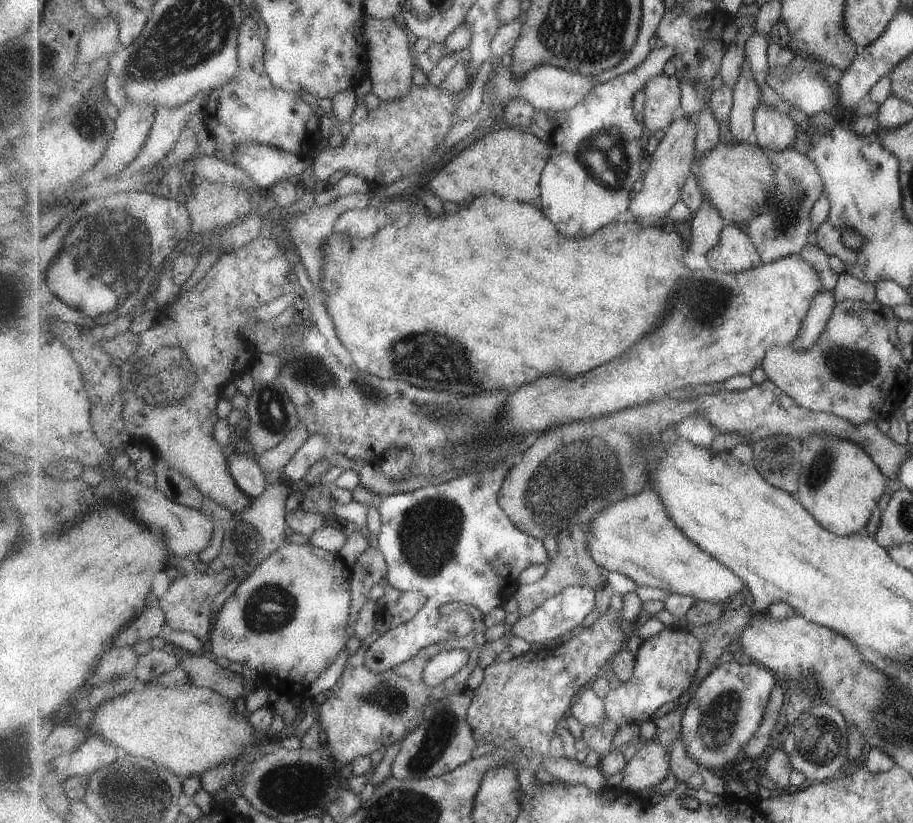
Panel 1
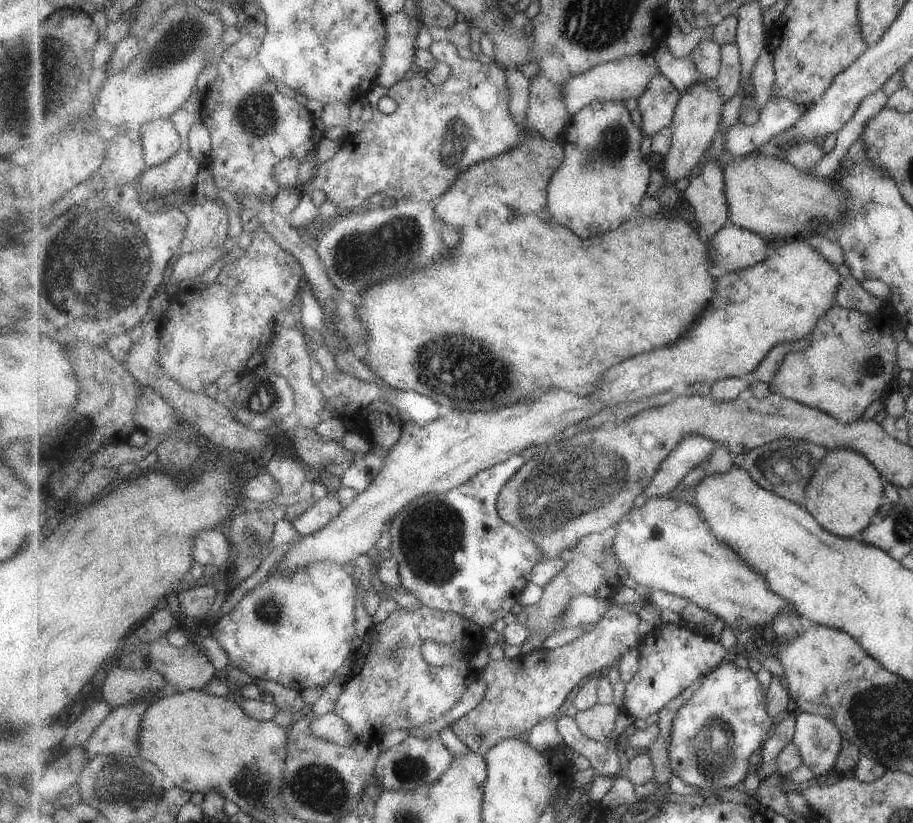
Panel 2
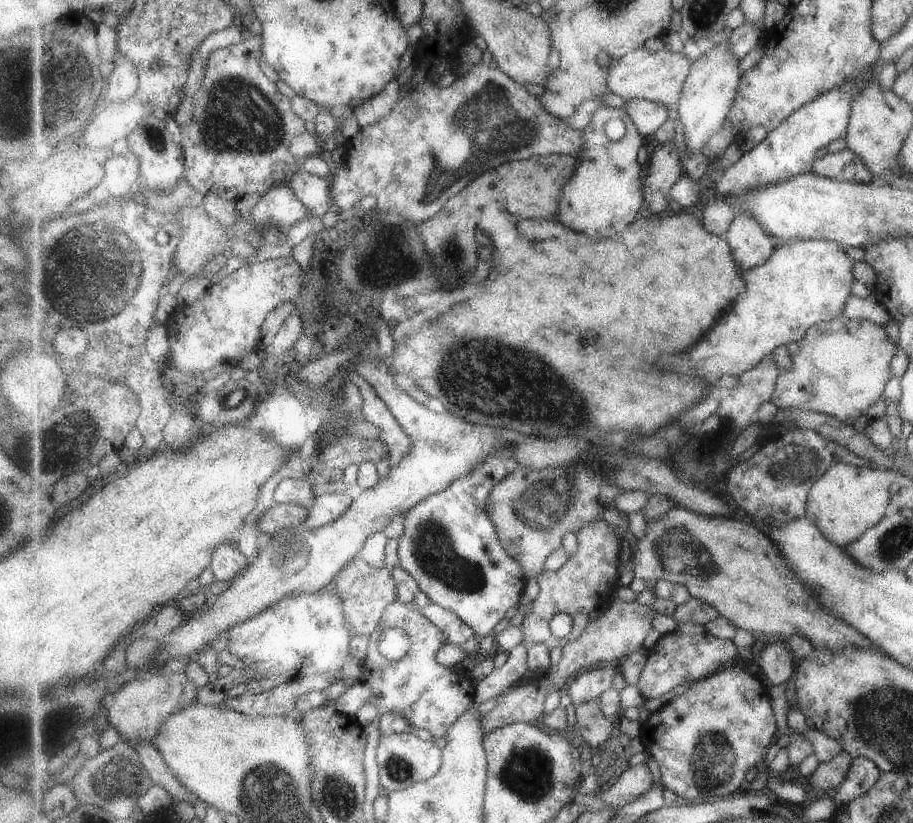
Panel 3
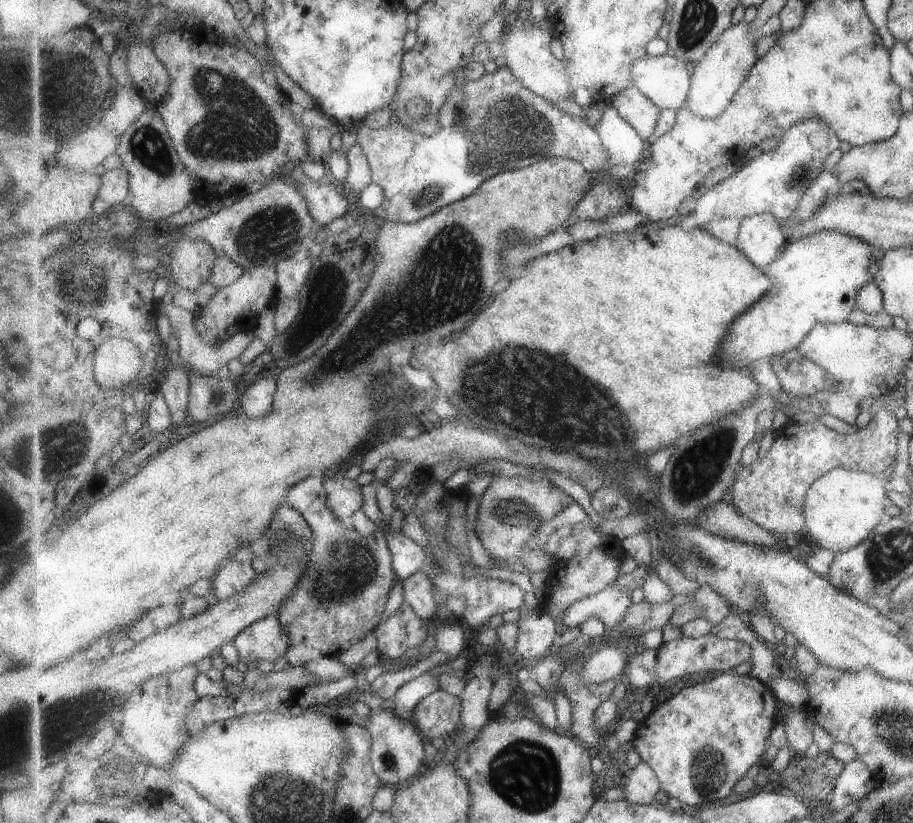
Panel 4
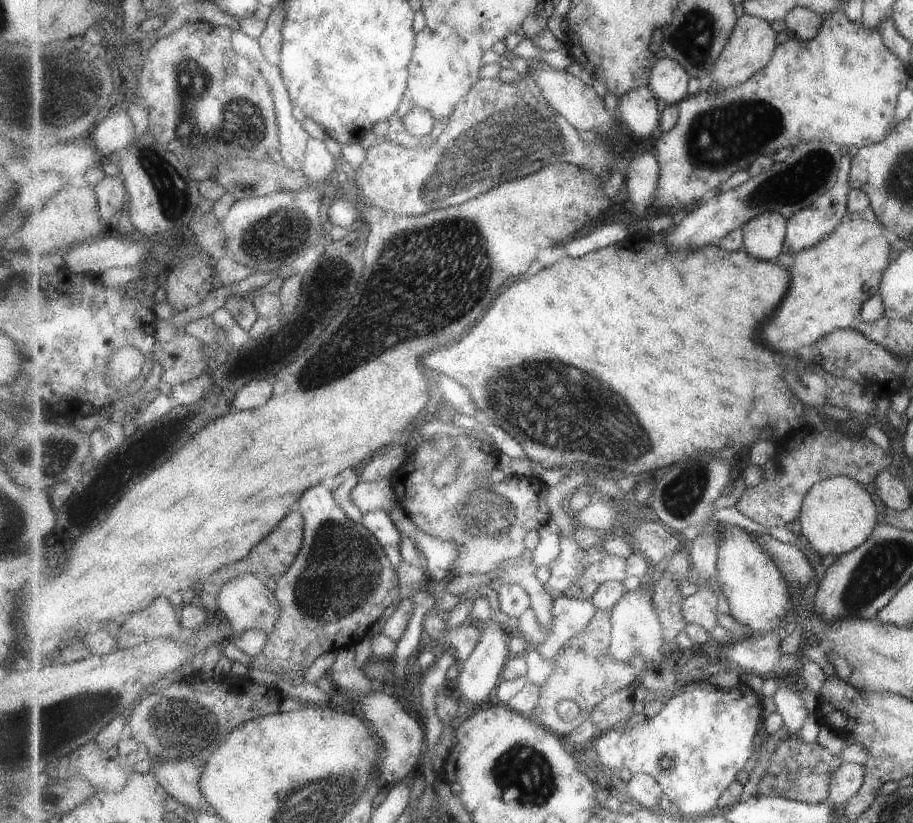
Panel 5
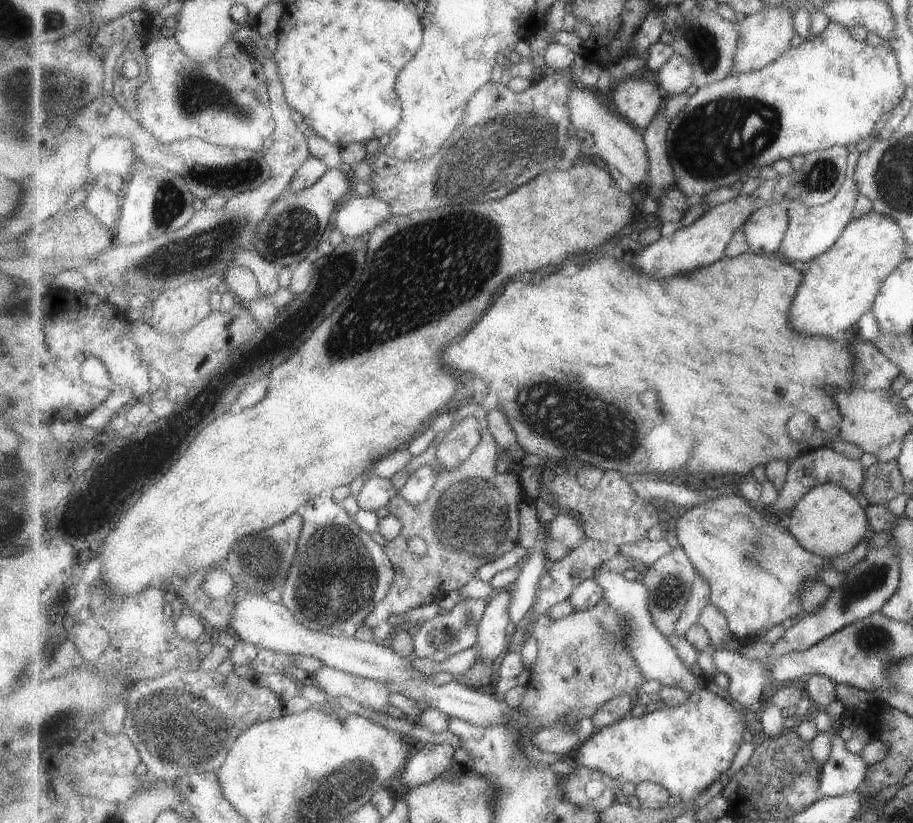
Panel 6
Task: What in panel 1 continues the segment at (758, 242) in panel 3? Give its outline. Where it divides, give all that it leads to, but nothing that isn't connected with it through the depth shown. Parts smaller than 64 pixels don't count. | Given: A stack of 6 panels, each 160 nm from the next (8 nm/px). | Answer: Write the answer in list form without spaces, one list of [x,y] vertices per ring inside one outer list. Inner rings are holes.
[[[727,225],[721,231],[719,242],[706,254],[706,258],[711,268],[722,273],[740,273],[763,263],[756,244],[740,225]]]

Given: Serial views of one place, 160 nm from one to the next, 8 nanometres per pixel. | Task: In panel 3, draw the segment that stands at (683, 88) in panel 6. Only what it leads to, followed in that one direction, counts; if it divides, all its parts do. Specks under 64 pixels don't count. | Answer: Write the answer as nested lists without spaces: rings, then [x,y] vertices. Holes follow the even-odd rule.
[[[641,48],[623,56],[617,62],[610,62],[607,67],[608,92],[620,97],[625,102],[635,99],[648,99],[661,102],[669,108],[670,119],[678,121],[678,107],[682,89],[690,74],[693,61],[685,57],[683,50],[673,52],[667,48],[658,52],[649,52]]]

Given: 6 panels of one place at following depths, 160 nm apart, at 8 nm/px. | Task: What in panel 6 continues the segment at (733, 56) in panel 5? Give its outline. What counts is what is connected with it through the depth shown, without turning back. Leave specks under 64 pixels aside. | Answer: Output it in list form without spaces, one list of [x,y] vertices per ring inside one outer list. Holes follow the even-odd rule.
[[[767,7],[762,11],[746,15],[745,18],[737,23],[740,34],[735,62],[732,68],[733,73],[749,72],[763,68],[777,60],[784,52],[791,47],[791,40],[798,34],[794,27],[794,16],[796,12],[791,12],[789,7]]]

